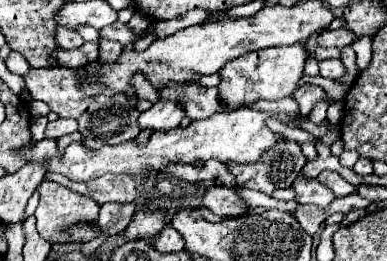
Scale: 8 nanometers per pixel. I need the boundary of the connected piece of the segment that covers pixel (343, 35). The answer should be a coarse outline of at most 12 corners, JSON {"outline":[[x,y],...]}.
{"outline":[[346,26],[318,36],[318,46],[344,48],[356,42]]}

